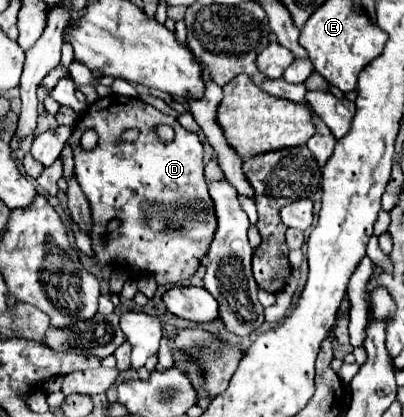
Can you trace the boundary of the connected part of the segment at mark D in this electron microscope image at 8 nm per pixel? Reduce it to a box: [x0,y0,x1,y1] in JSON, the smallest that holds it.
[68,95,216,285]

